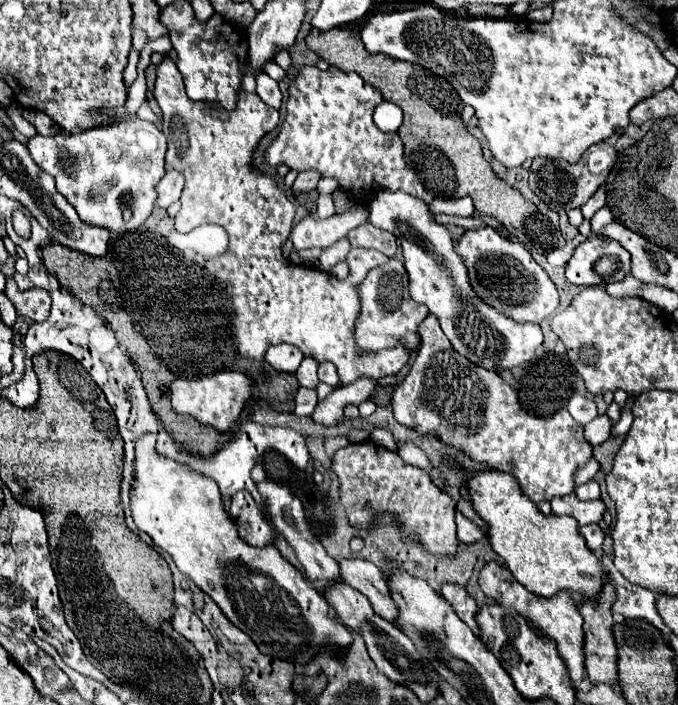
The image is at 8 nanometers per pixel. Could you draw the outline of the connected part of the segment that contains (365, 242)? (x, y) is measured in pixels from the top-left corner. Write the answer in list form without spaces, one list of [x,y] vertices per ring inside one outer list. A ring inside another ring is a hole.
[[[368,219],[364,221],[364,225],[352,229],[352,233],[348,233],[346,239],[352,247],[376,249],[388,257],[394,257],[396,253],[396,237],[384,229],[376,229],[374,225],[370,225]]]

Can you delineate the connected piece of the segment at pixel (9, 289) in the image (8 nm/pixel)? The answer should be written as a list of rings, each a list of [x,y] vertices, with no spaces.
[[[13,277],[6,280],[6,293],[10,297],[10,301],[14,303],[16,311],[20,315],[24,315],[30,321],[44,321],[50,313],[50,297],[46,289],[34,287],[30,291],[18,291],[16,282]]]

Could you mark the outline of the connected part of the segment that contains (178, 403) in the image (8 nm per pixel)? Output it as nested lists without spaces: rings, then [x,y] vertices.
[[[220,371],[206,375],[202,379],[176,379],[170,387],[170,399],[176,413],[188,413],[196,417],[202,425],[216,427],[218,431],[228,431],[230,425],[240,417],[246,399],[250,397],[252,381],[240,371]]]

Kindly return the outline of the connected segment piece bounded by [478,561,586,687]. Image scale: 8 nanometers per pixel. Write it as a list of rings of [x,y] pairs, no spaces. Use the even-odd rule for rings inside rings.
[[[490,561],[482,567],[480,571],[480,589],[496,599],[500,605],[504,607],[512,607],[516,609],[518,613],[522,613],[524,617],[530,619],[530,623],[546,637],[554,639],[556,641],[556,649],[560,653],[560,657],[564,659],[566,663],[566,669],[568,669],[568,675],[572,679],[572,683],[576,687],[582,685],[584,677],[586,677],[586,671],[584,671],[584,653],[582,653],[582,645],[584,645],[584,631],[582,631],[582,617],[576,609],[576,603],[574,599],[568,595],[568,593],[556,593],[556,597],[536,597],[534,593],[530,593],[526,587],[522,587],[514,577],[512,573],[508,571],[506,565],[500,565],[498,561]]]

